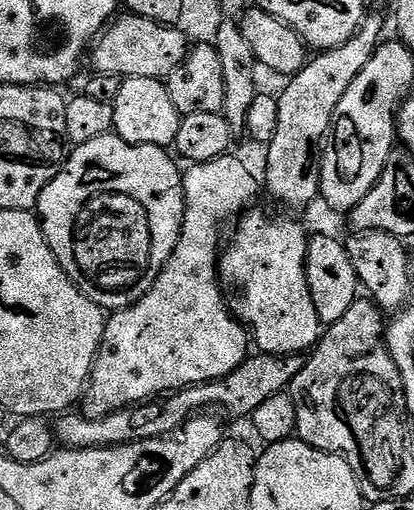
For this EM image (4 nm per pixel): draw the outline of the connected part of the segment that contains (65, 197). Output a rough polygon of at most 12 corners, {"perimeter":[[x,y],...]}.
{"perimeter":[[115,132],[69,152],[35,212],[105,311],[150,291],[184,175]]}

